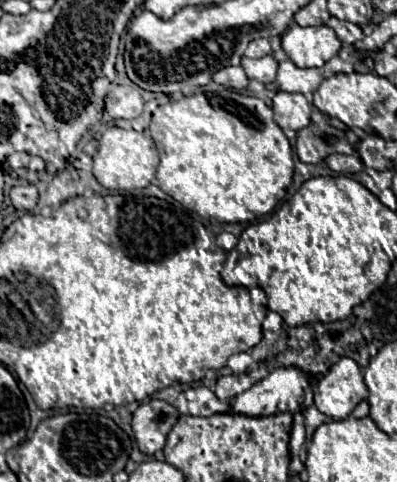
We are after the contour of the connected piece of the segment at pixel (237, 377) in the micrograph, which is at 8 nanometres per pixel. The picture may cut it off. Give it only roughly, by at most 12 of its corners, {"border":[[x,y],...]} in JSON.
{"border":[[248,374],[220,376],[214,394],[228,402],[248,390],[254,380]]}

